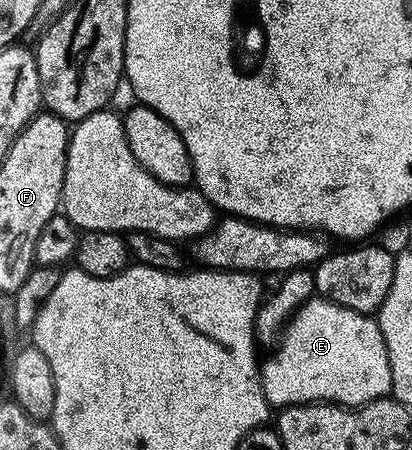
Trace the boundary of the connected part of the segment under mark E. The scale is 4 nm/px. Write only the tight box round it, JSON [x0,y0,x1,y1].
[261,296,391,407]

